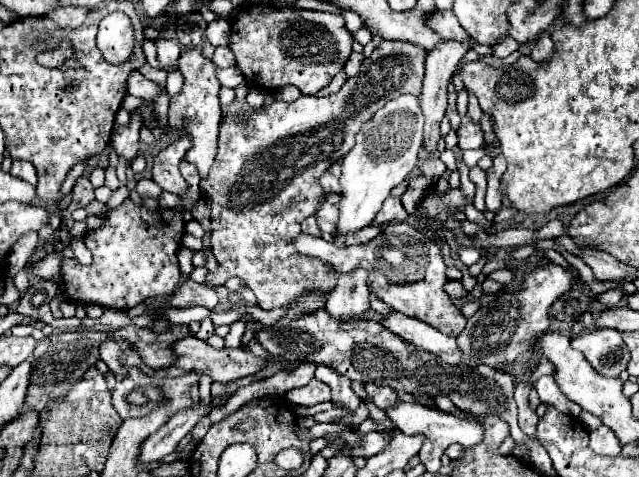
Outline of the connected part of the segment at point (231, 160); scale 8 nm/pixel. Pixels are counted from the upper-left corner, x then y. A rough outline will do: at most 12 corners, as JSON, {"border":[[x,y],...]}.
{"border":[[384,40],[338,94],[222,118],[200,194],[220,286],[262,310],[330,294],[294,240],[360,124],[420,94],[424,48]]}

